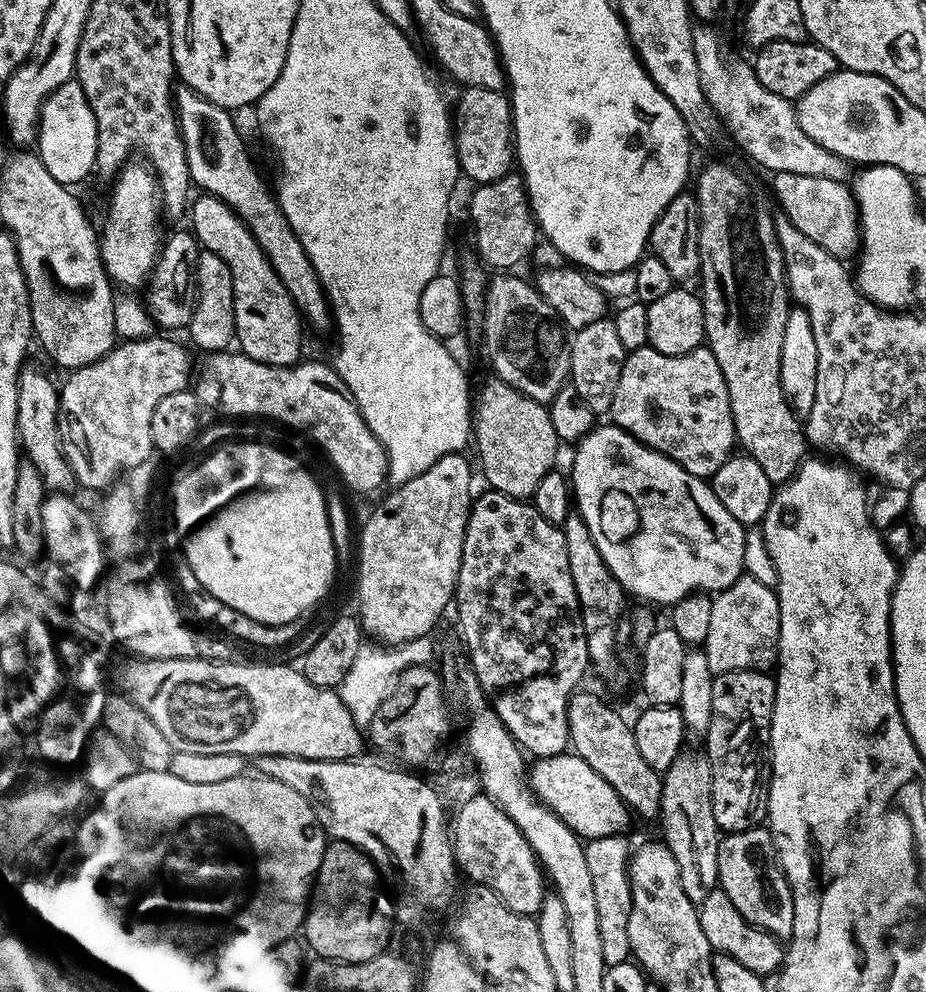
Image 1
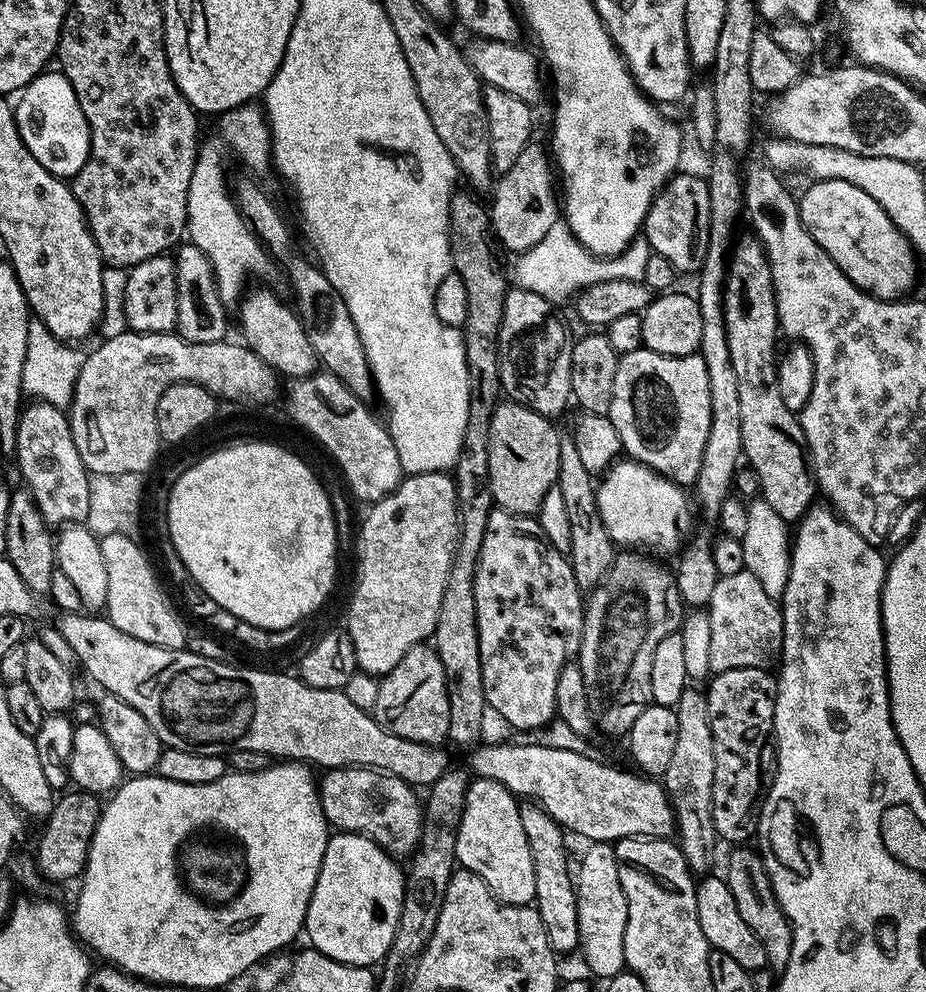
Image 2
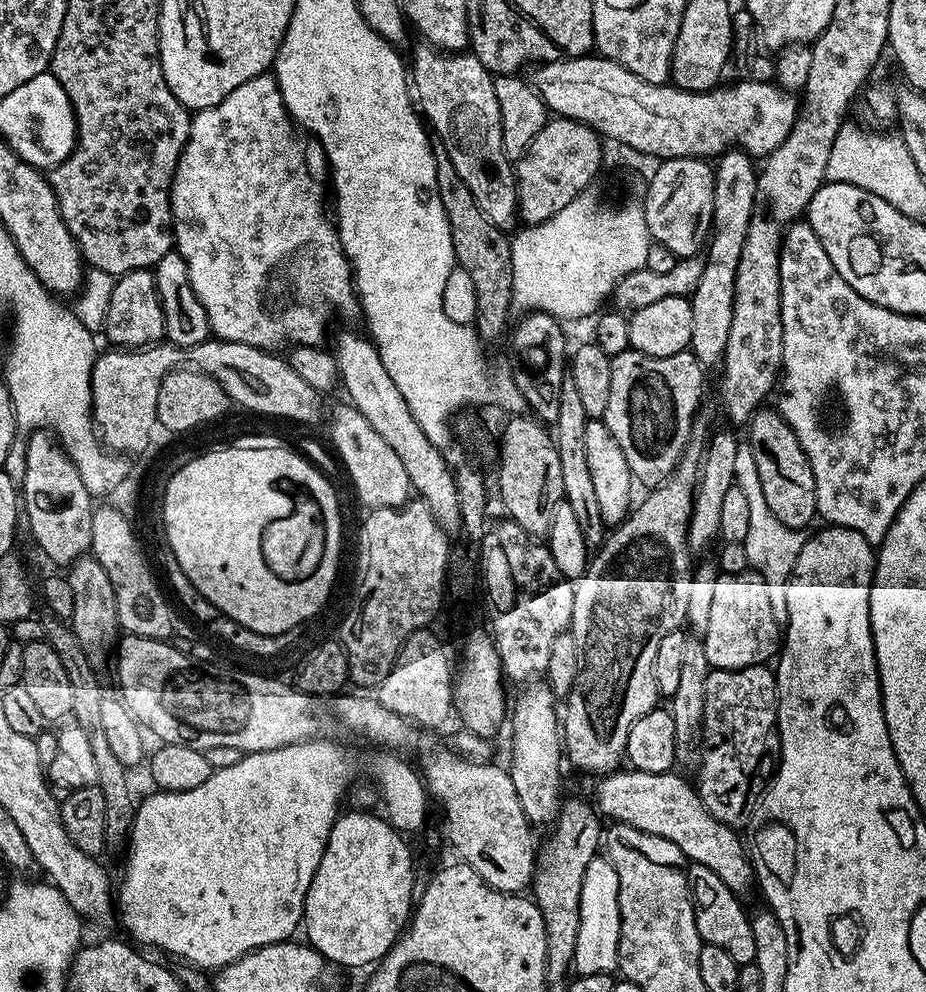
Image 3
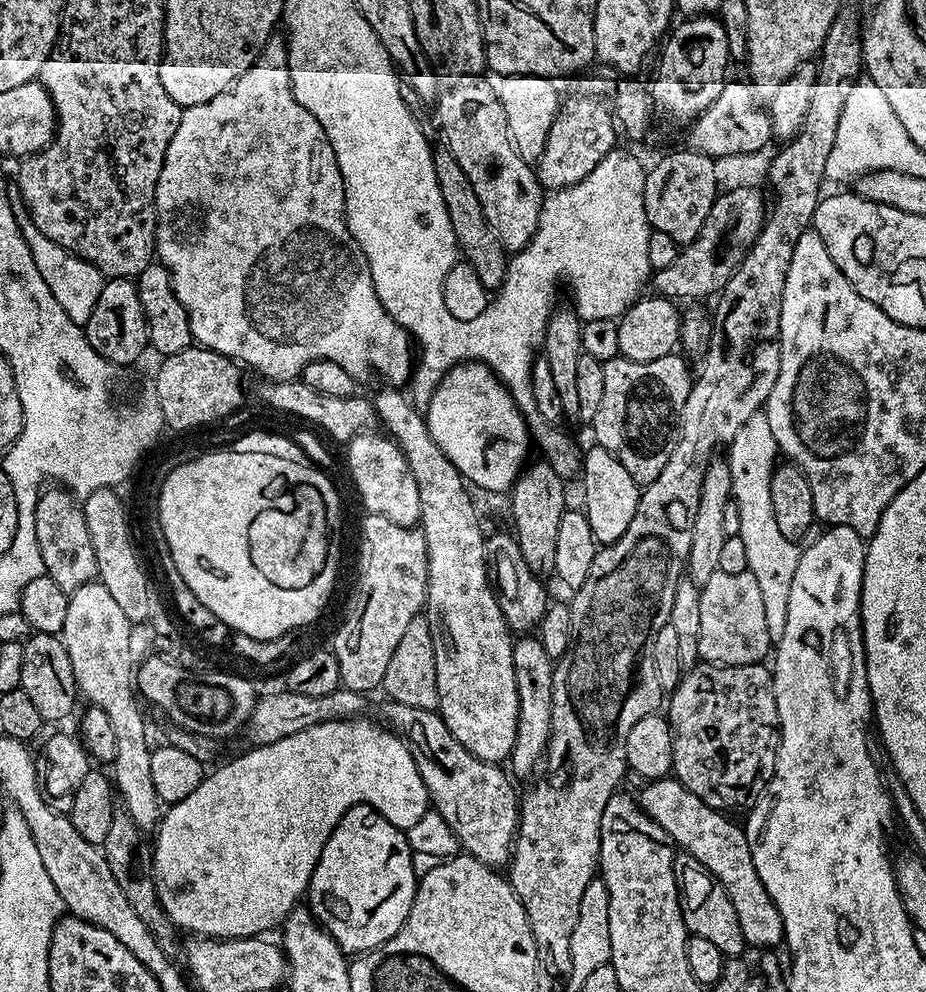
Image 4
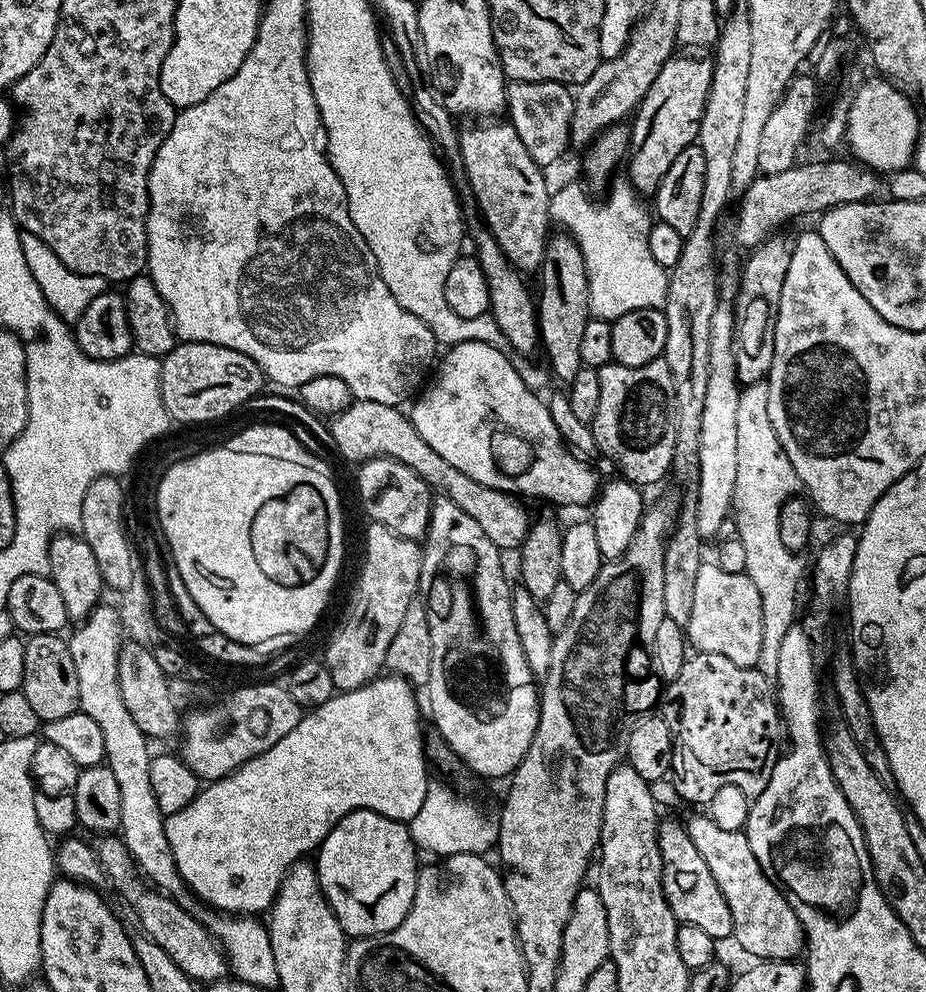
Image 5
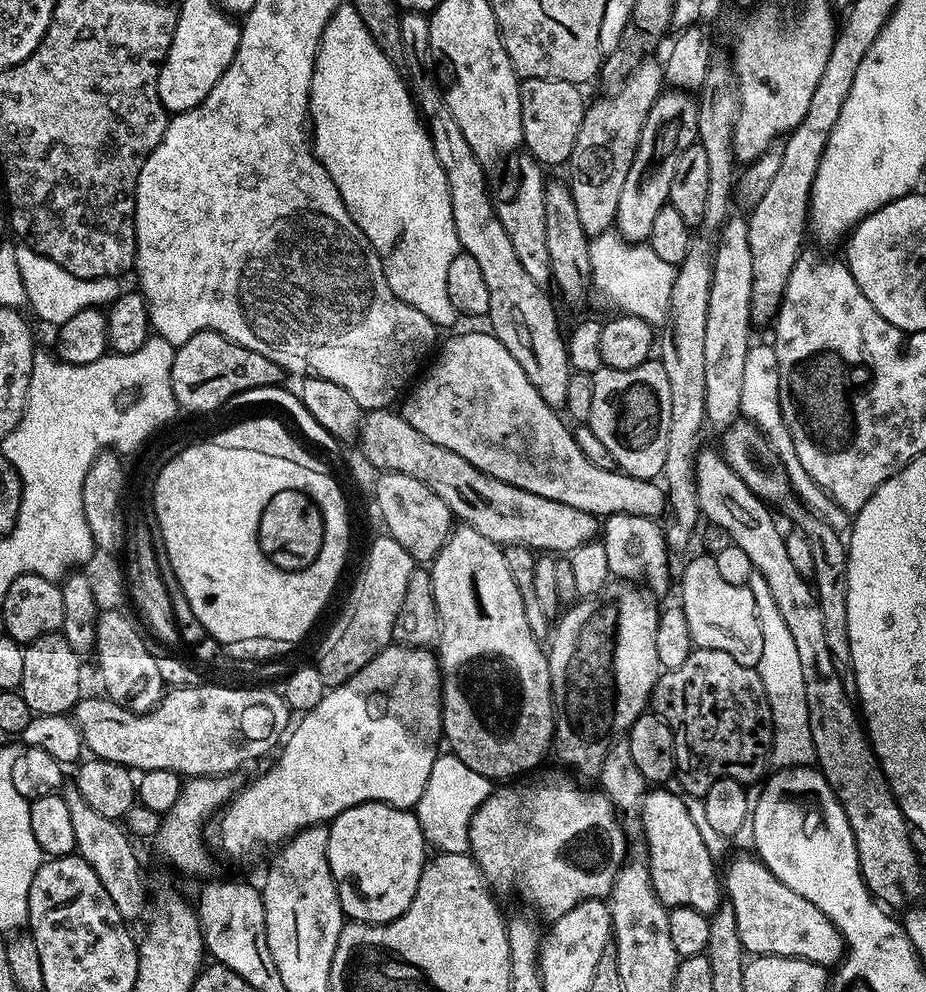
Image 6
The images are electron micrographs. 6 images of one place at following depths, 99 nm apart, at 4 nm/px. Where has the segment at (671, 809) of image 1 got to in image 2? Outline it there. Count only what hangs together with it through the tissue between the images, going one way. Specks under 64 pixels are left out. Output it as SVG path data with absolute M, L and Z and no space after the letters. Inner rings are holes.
M695 687L684 689L682 698L674 706L678 714L678 739L670 766L666 766L662 777L672 813L676 816L675 835L688 869L694 874L704 874L712 864L718 837L712 817L712 795L714 794L714 738L710 726L708 698L703 691L695 692Z

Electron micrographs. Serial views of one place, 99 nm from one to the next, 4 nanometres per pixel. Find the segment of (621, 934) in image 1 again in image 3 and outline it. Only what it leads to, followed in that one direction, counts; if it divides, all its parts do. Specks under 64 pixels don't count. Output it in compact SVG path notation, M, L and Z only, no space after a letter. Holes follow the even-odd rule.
M597 854L582 877L582 898L578 906L578 942L574 946L572 967L576 976L612 974L618 969L618 942L622 918L618 910L618 870L607 855Z

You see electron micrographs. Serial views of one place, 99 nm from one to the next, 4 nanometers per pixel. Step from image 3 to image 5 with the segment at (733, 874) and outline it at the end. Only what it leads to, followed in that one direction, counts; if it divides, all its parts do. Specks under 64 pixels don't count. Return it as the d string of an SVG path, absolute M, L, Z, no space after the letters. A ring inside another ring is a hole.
M708 814L690 817L686 827L698 854L702 854L706 866L710 866L710 874L714 874L714 882L718 882L726 906L730 906L730 918L734 918L732 936L737 946L757 961L795 961L799 957L796 955L799 952L801 955L806 948L804 928L780 891L780 885L762 870L758 858L754 858L747 831L722 830Z

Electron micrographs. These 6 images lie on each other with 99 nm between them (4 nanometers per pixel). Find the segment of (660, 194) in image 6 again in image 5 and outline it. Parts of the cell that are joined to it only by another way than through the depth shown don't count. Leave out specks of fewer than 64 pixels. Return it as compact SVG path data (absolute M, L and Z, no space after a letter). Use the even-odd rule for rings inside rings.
M674 54L662 66L662 74L654 78L654 86L646 90L639 108L630 120L630 151L626 157L627 178L644 198L655 197L666 170L691 144L702 122L706 98L710 94L712 61L700 54Z

